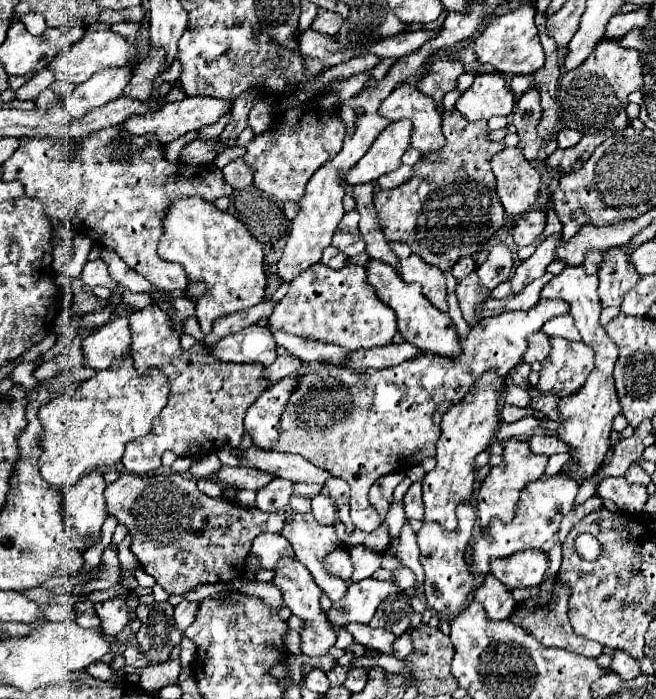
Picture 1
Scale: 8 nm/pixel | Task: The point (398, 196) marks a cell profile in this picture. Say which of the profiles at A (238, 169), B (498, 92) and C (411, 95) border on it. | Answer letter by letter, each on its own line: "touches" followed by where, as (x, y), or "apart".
A: apart
B: touches (468, 119)
C: touches (441, 122)

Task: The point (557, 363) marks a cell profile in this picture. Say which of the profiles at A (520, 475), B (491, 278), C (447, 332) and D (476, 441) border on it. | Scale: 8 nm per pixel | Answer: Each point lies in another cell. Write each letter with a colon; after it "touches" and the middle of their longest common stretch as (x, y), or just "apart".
A: apart
B: apart
C: apart
D: apart

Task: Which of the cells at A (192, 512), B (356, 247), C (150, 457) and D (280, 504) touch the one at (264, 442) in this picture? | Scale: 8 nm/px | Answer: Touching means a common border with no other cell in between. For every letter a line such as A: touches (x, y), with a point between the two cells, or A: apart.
A: apart
B: apart
C: touches (249, 406)
D: apart

